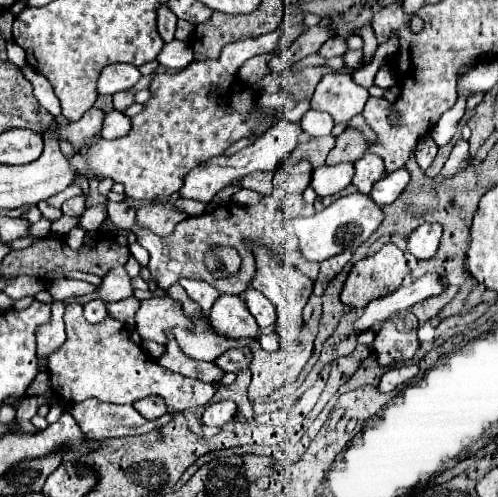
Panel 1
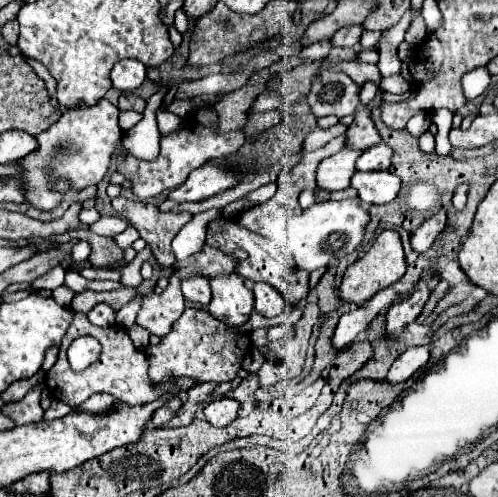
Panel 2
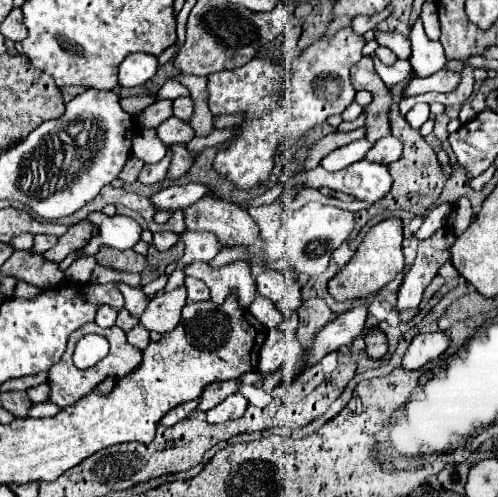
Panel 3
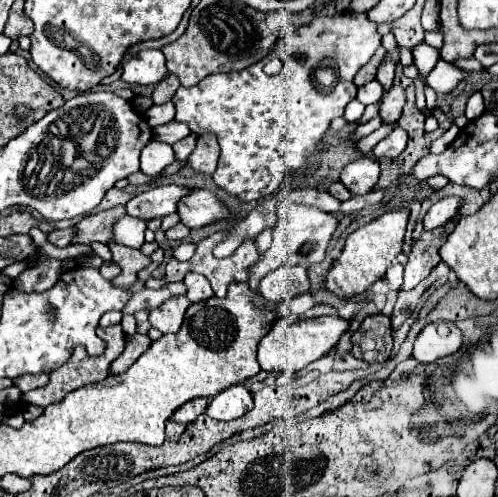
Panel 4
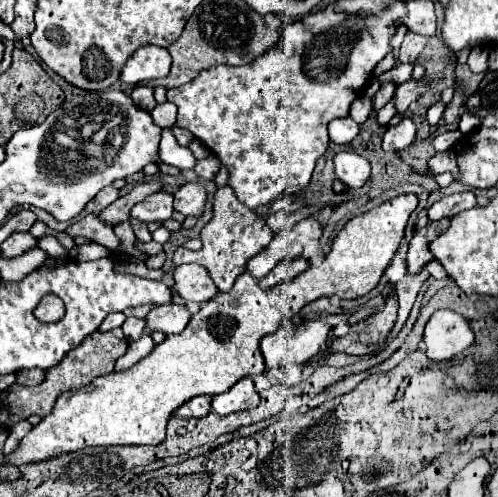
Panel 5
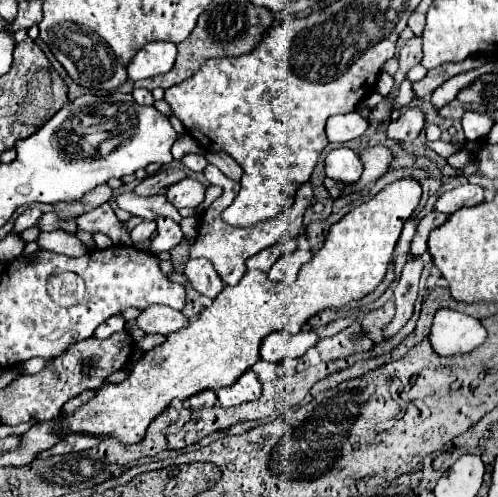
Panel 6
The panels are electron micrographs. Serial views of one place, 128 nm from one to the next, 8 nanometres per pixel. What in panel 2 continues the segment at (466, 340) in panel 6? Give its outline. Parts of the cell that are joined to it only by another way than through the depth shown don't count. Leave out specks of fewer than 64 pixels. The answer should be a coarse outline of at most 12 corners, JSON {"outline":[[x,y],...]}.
{"outline":[[426,346],[408,348],[388,370],[386,382],[406,382],[428,362]]}

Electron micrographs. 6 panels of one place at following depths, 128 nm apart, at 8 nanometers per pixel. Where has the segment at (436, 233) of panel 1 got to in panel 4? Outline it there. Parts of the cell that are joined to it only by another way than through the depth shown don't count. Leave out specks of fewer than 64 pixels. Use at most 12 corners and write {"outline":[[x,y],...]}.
{"outline":[[456,196],[436,202],[424,216],[424,230],[434,230],[462,206]]}

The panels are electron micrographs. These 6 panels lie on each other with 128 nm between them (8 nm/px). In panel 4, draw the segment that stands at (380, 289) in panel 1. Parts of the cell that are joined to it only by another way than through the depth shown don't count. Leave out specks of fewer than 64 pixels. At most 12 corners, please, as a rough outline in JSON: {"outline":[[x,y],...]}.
{"outline":[[408,208],[346,238],[326,276],[338,298],[366,292],[398,264]]}

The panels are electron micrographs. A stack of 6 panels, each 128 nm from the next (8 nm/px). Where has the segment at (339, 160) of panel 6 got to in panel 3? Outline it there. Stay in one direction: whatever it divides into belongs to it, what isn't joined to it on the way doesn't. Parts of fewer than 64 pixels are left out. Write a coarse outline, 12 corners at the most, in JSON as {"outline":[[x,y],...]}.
{"outline":[[368,160],[338,172],[318,166],[290,184],[326,186],[370,204],[392,188],[388,168]]}

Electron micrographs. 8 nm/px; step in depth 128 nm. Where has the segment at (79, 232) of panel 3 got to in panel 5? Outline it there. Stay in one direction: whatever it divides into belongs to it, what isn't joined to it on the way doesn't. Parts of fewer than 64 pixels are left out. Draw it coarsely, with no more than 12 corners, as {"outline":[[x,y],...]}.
{"outline":[[142,182],[126,196],[104,208],[104,224],[130,220],[134,204],[150,192],[162,190],[158,182]]}

